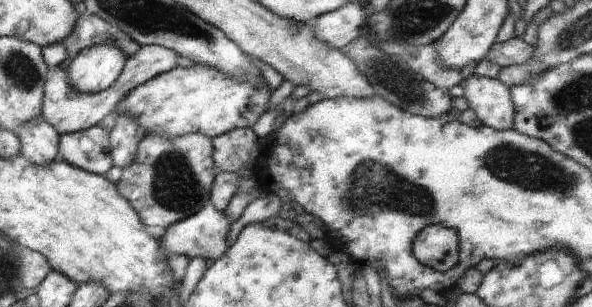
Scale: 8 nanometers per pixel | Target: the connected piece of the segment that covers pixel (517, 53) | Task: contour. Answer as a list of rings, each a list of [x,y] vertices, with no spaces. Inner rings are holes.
[[[515,36],[508,41],[495,42],[491,49],[488,49],[488,53],[484,55],[483,59],[488,59],[501,68],[506,68],[510,65],[526,63],[532,55],[534,55],[532,45]]]

